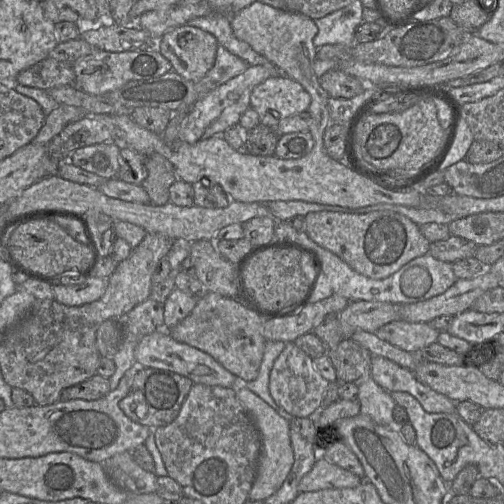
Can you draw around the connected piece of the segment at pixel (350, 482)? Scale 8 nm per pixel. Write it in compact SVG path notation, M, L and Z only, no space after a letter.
M319 453L312 469L299 482L298 490L300 493L323 489L354 488L362 481L352 472L327 461Z

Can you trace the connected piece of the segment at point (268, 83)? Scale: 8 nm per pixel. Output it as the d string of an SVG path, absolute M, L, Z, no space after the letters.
M287 75L273 76L257 85L250 96L250 107L253 108L259 117L261 124L277 129L283 119L308 111L311 102L309 93L297 81Z

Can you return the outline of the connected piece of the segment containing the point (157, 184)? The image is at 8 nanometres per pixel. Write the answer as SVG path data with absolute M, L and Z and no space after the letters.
M160 154L146 156L147 177L141 186L149 195L150 204L162 206L169 201L169 188L178 179L171 162Z

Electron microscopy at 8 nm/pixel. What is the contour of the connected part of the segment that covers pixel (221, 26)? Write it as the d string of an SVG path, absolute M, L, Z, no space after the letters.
M210 13L188 21L187 25L199 28L212 34L218 44L231 54L239 57L250 66L270 66L272 64L264 56L254 51L249 44L239 40L233 33L230 24L231 15Z

